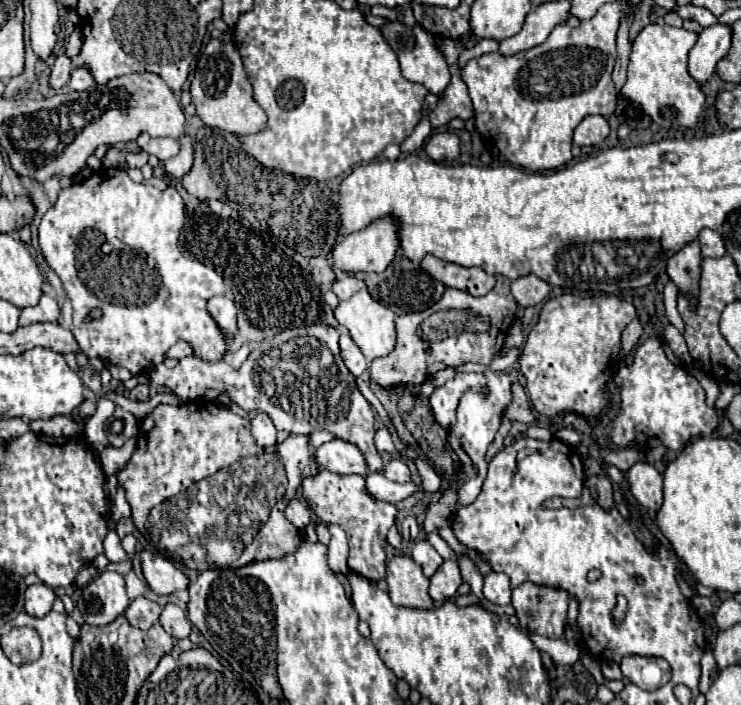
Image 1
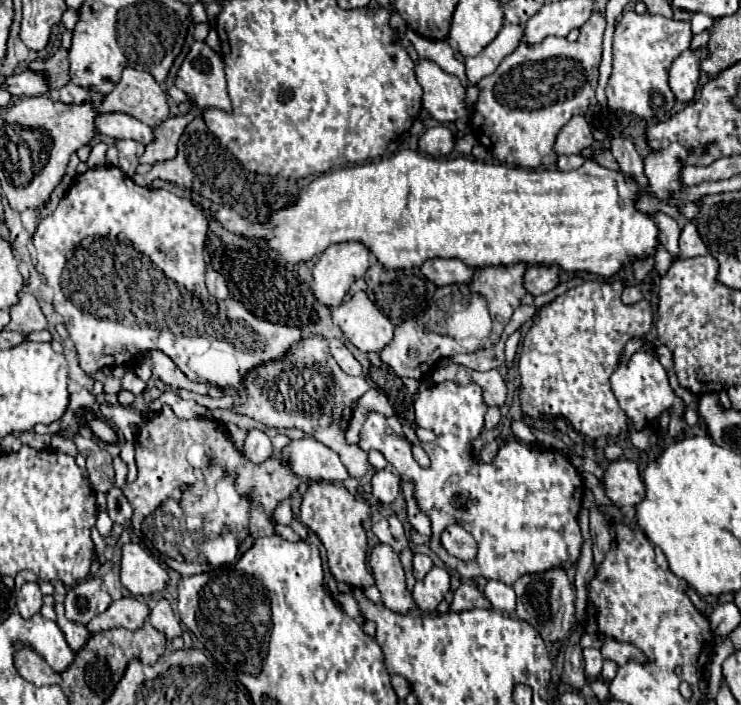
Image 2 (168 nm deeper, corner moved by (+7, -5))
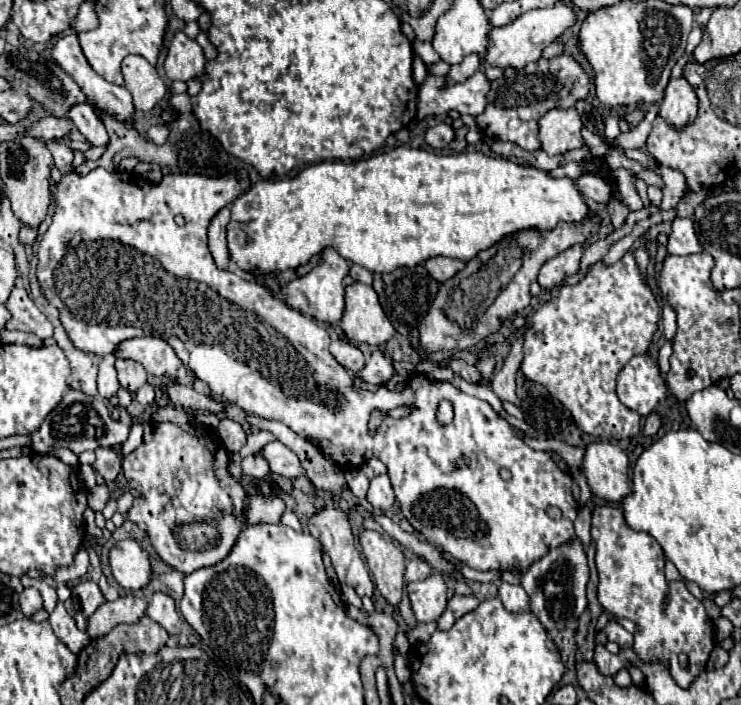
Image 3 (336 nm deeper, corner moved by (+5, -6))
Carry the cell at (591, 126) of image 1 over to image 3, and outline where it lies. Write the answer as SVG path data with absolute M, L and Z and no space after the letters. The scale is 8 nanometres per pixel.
M553 108L553 112L547 112L541 118L539 140L543 150L549 156L565 154L569 150L577 150L585 146L581 130L583 130L583 124L575 108L569 108L569 110Z

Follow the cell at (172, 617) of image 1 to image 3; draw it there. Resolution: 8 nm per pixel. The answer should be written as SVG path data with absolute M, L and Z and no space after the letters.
M155 592L153 600L149 602L149 608L147 608L147 616L151 620L155 620L159 626L163 626L169 636L179 636L181 634L181 616L175 608L175 600L163 592Z

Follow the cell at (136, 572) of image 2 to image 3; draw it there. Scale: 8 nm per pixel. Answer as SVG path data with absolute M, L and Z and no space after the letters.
M133 538L121 540L109 552L109 564L115 580L125 590L143 590L153 578L151 558Z

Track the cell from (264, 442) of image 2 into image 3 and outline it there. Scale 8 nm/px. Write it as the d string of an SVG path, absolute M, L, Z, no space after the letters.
M255 452L255 454L247 456L247 458L243 458L241 466L243 466L245 474L255 476L255 478L265 478L269 474L269 462L261 452Z

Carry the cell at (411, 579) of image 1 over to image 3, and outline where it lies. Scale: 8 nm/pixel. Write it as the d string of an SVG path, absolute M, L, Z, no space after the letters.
M363 530L359 534L361 550L365 554L365 560L369 564L369 570L375 578L375 586L381 592L381 596L397 606L401 602L403 594L403 574L405 574L405 560L399 546L393 544L393 540L381 536L375 530Z

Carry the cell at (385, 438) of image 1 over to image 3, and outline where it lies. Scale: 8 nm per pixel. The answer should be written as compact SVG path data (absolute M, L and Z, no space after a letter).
M369 458L369 460L361 466L361 470L365 472L367 478L373 478L373 476L377 476L377 474L385 474L385 472L387 472L387 466L385 466L379 458Z

